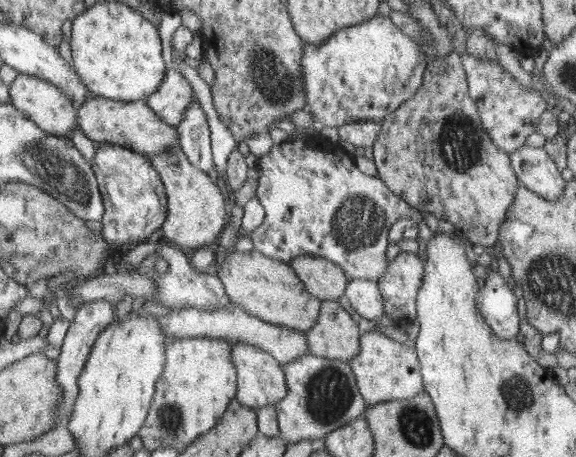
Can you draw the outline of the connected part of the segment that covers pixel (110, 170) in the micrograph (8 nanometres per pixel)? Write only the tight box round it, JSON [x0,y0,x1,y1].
[92,143,168,245]

